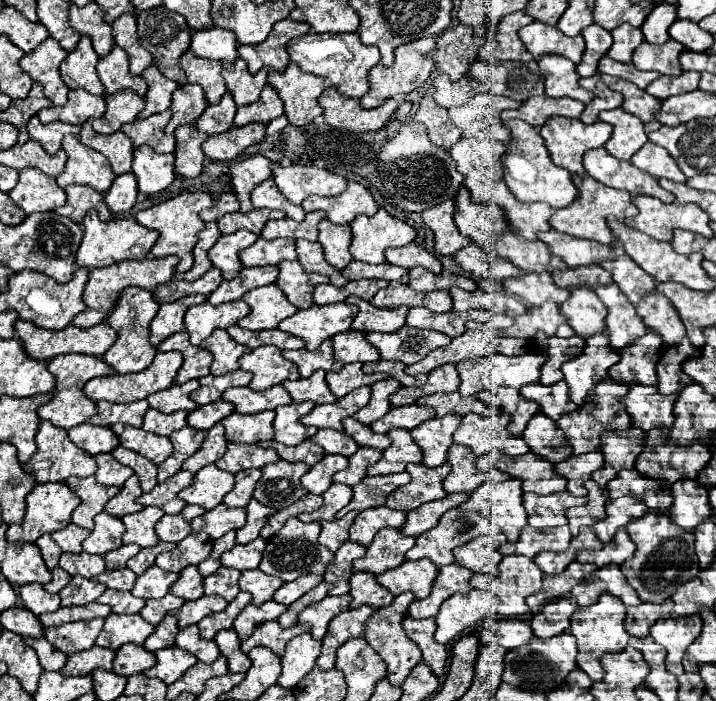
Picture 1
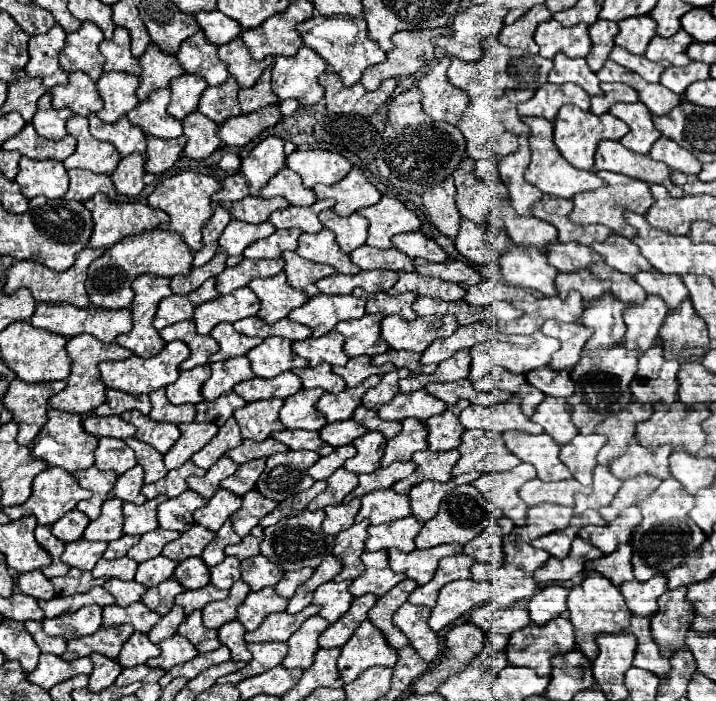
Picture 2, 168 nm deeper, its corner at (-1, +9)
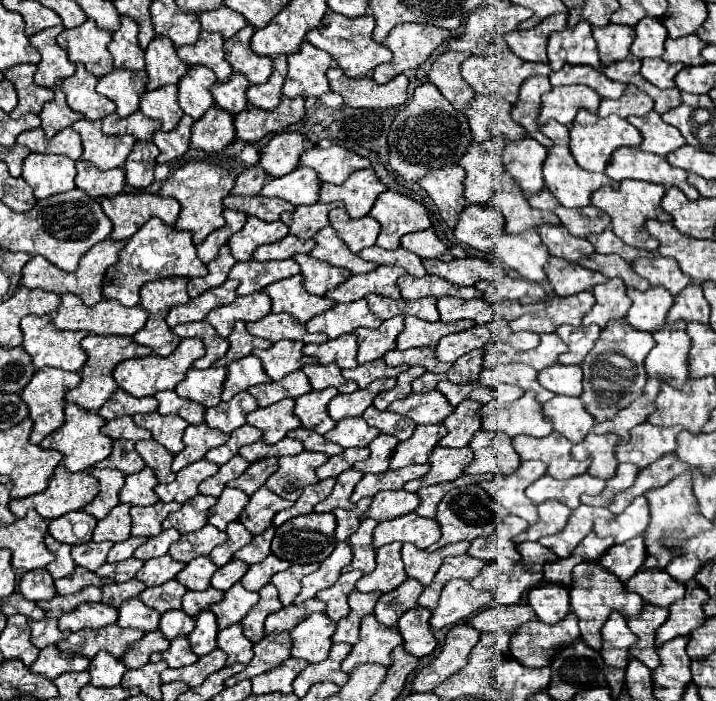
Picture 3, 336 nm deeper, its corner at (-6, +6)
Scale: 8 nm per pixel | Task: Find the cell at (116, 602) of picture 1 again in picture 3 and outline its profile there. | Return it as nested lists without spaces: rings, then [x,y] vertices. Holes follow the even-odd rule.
[[[132,578],[130,582],[122,582],[122,584],[112,582],[112,584],[106,584],[106,586],[100,588],[102,590],[102,602],[112,606],[112,608],[118,608],[124,600],[138,596],[144,588],[146,586],[136,578]]]

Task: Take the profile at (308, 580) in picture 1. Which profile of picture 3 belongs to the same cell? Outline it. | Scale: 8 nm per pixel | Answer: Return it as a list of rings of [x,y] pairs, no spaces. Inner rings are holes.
[[[292,564],[288,570],[274,574],[274,578],[270,582],[278,588],[282,606],[290,606],[294,602],[294,598],[298,596],[298,590],[300,590],[300,580],[306,574],[312,574],[316,568],[318,568],[318,564]]]

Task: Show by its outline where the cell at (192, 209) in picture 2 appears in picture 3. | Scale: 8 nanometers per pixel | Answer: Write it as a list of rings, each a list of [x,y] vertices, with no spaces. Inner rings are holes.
[[[188,162],[188,164],[180,166],[170,178],[166,178],[162,182],[162,188],[160,188],[160,196],[176,198],[180,202],[180,206],[182,206],[182,212],[180,212],[174,228],[192,232],[194,244],[200,244],[210,232],[218,230],[224,224],[222,200],[230,194],[234,182],[236,182],[236,178],[228,170],[224,170],[224,168],[216,166],[216,164]]]

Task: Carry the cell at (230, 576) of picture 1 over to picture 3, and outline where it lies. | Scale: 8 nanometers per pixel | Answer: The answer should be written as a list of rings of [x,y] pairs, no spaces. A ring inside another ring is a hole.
[[[234,558],[232,562],[228,562],[226,566],[222,566],[222,568],[216,570],[216,574],[212,576],[212,586],[218,588],[218,590],[222,590],[222,592],[226,592],[236,582],[240,582],[240,578],[246,574],[246,570],[248,570],[248,564]]]

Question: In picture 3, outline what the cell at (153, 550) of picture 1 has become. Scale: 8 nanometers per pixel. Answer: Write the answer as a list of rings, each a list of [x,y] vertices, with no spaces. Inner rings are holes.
[[[170,528],[170,530],[162,530],[158,536],[152,536],[152,538],[148,538],[146,544],[138,546],[138,550],[134,552],[134,558],[146,562],[146,560],[150,560],[150,558],[164,556],[164,554],[168,552],[170,544],[176,542],[178,538],[180,538],[178,530],[174,530],[174,528]]]

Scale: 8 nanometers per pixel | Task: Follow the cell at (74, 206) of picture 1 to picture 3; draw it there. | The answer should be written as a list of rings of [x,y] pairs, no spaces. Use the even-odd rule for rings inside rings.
[[[78,160],[76,162],[76,186],[84,190],[88,196],[98,198],[98,196],[114,196],[124,190],[124,180],[126,172],[122,168],[112,168],[112,170],[98,170],[92,162]]]

